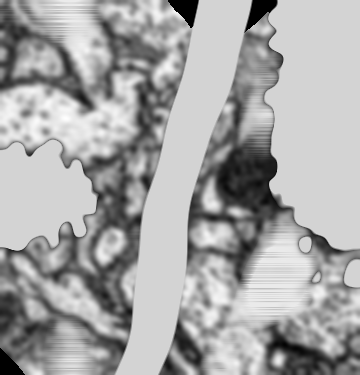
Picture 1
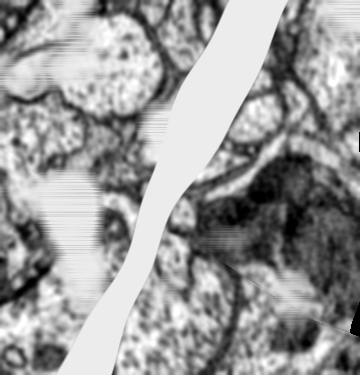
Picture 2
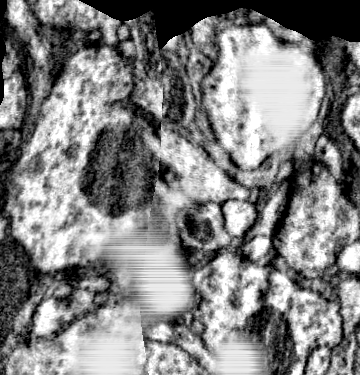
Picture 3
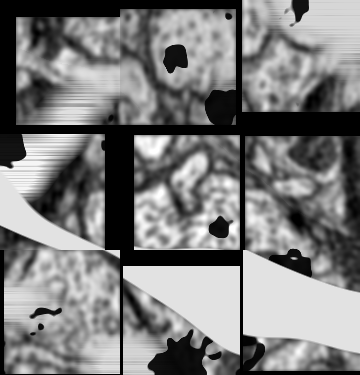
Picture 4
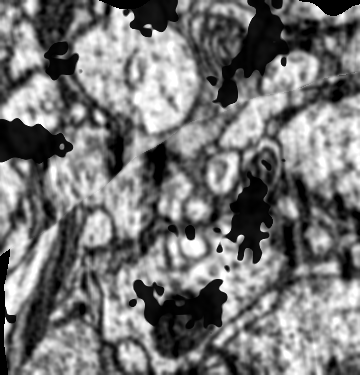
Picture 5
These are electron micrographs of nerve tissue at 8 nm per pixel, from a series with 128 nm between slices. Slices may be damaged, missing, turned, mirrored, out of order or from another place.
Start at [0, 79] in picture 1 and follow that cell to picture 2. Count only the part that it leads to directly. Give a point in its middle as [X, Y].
[153, 6]

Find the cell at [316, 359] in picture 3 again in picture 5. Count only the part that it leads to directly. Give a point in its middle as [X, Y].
[131, 357]

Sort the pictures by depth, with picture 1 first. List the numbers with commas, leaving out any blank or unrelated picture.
1, 2, 4, 5, 3

